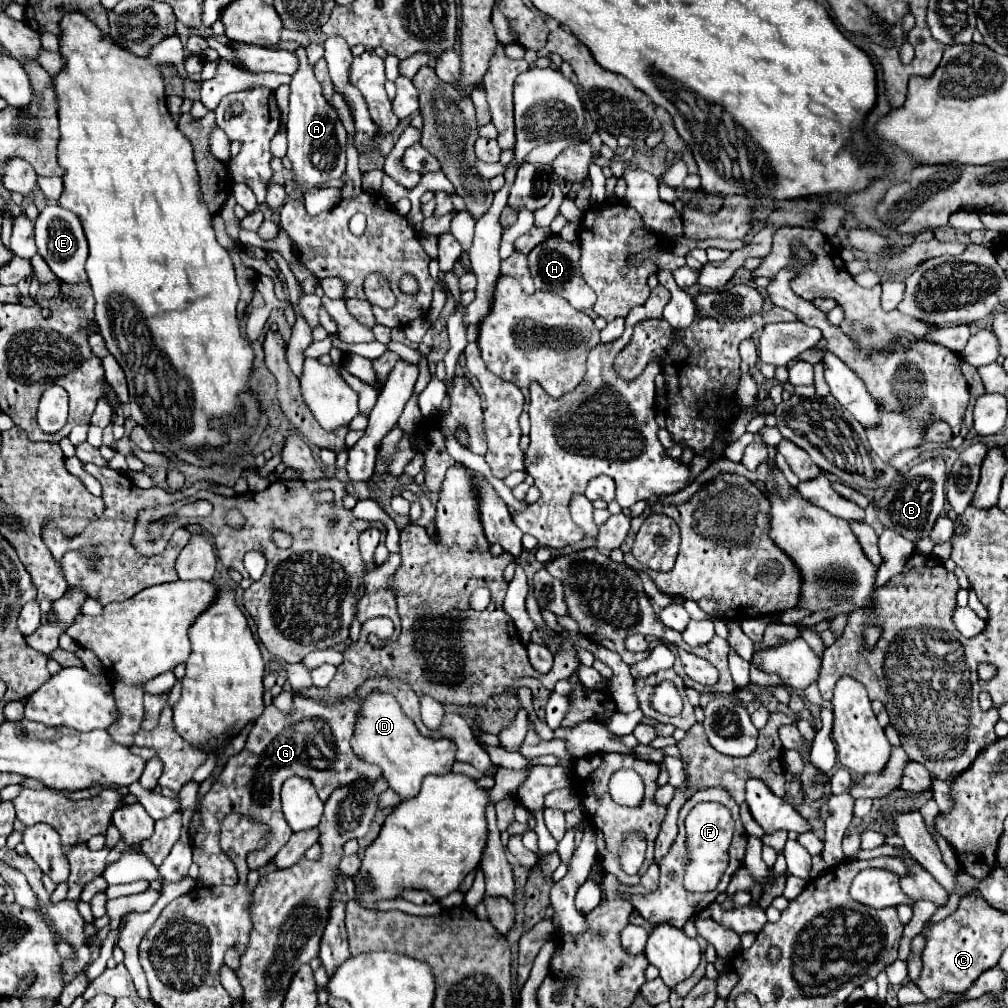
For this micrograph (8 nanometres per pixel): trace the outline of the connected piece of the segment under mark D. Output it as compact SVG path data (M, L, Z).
M374 692L366 698L352 738L352 750L366 762L378 764L382 768L388 786L396 790L402 800L418 794L424 776L428 774L448 774L455 762L456 746L451 740L432 740L422 736L414 722L400 710L400 704L390 694Z

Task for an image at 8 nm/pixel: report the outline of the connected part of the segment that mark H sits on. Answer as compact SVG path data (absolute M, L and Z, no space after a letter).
M550 236L548 240L532 248L532 252L528 254L528 268L536 290L556 292L558 296L564 296L576 310L588 310L594 306L596 294L592 292L592 288L588 288L588 284L584 284L584 278L580 276L580 270L576 268L578 258L580 258L580 248L572 246L570 242L564 242L558 236Z

